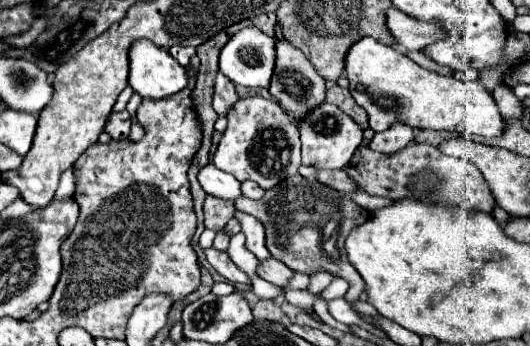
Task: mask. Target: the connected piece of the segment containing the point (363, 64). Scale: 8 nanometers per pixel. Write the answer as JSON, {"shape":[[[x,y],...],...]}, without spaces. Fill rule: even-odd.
{"shape":[[[370,36],[360,38],[346,54],[346,74],[350,80],[350,94],[354,96],[356,104],[368,112],[370,128],[374,132],[382,132],[394,122],[404,122],[416,128],[432,128],[432,130],[450,130],[460,134],[480,134],[484,138],[500,136],[504,128],[504,120],[498,112],[498,106],[490,92],[484,90],[480,82],[460,82],[454,76],[440,76],[410,60],[406,54],[374,40]]]}

